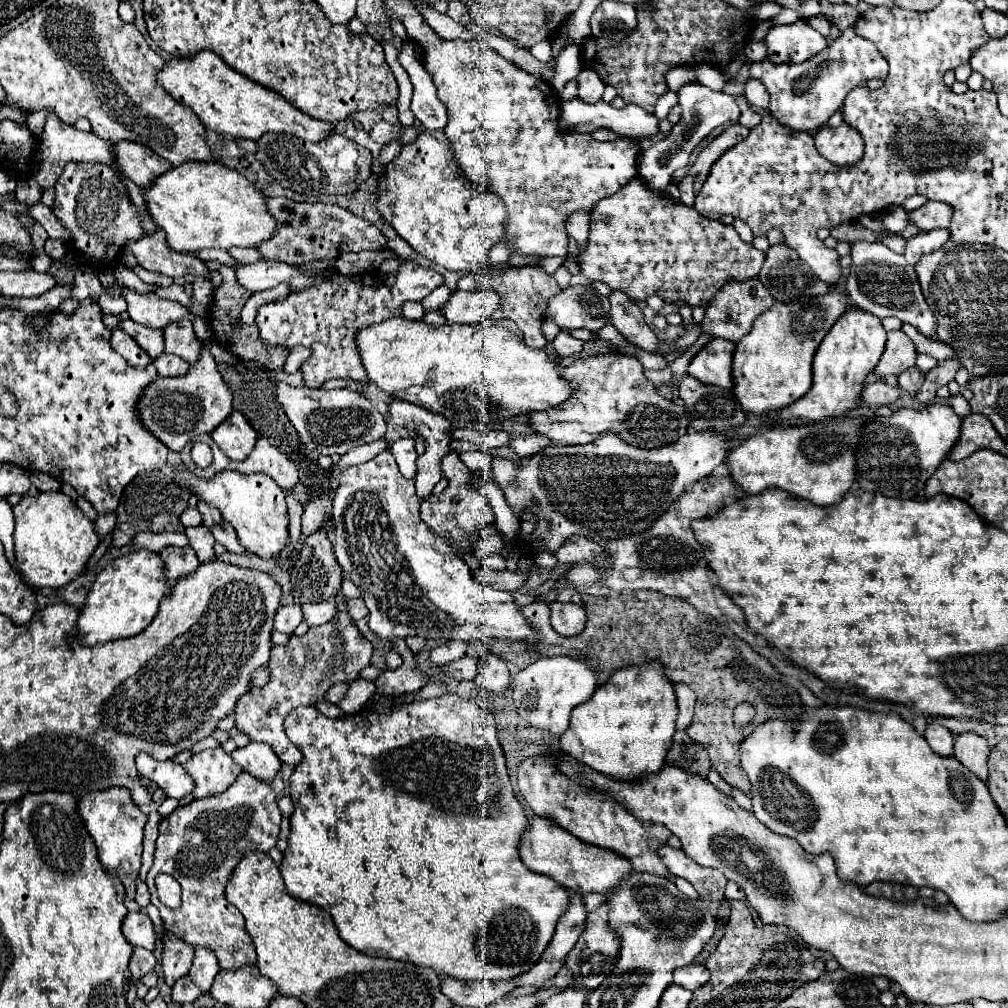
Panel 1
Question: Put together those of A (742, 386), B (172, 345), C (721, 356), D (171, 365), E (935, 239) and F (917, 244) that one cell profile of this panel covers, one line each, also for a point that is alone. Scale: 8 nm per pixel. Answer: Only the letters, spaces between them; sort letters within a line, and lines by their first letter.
A
B
C
D
E F

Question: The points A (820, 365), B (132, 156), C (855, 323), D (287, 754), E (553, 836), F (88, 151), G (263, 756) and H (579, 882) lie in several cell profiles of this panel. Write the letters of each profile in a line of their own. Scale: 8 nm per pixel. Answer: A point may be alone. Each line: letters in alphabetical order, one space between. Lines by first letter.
A C
B
D
E H
F
G

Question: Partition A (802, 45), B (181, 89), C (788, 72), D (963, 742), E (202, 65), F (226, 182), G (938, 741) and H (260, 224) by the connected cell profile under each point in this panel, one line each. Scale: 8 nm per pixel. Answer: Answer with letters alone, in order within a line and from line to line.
A
B E
C
D
F H
G

